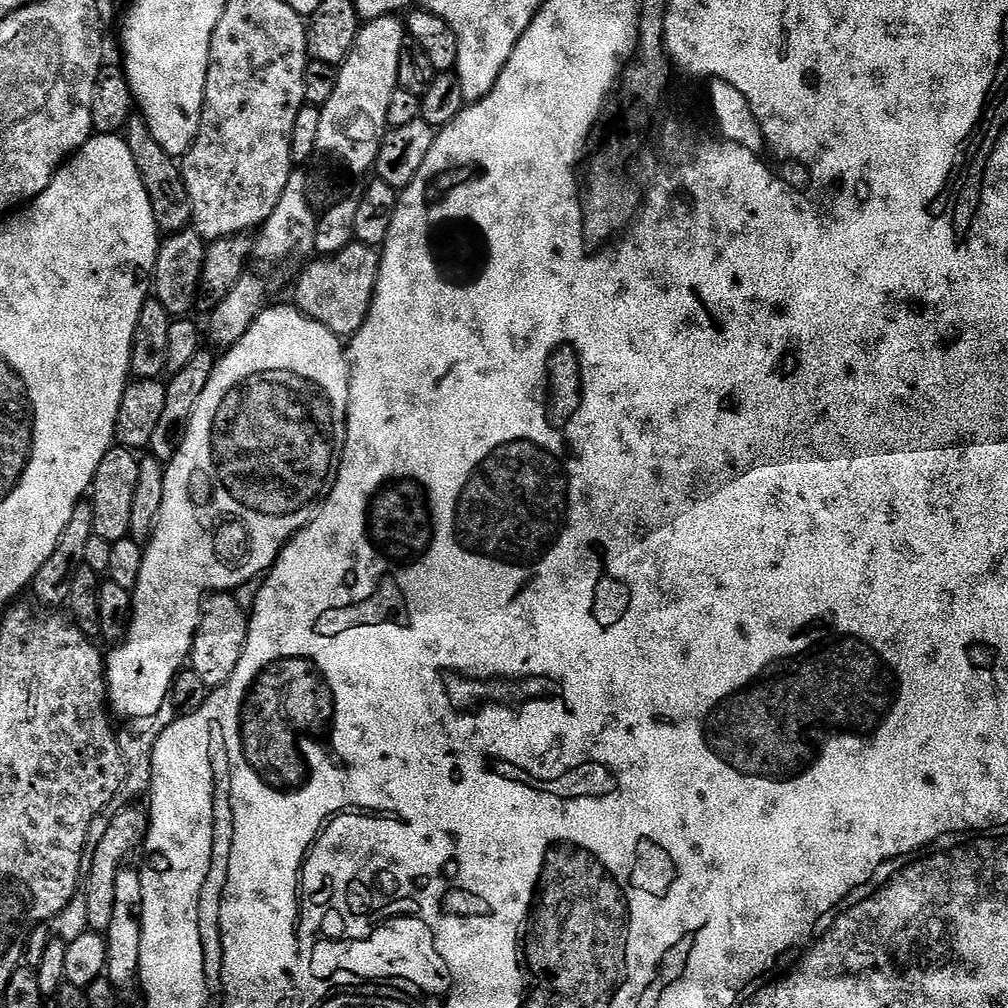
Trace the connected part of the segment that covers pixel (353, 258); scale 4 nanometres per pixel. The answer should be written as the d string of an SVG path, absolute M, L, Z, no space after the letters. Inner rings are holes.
M353 242L333 256L316 258L296 280L295 307L321 320L335 336L351 338L366 322L380 273L380 252L373 245Z

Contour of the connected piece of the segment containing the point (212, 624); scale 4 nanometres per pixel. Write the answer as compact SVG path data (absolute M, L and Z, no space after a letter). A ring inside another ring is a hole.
M212 594L205 599L200 614L200 625L192 643L190 668L206 682L209 690L221 688L234 674L238 662L242 658L242 650L248 637L248 621L246 608L243 608L232 594Z

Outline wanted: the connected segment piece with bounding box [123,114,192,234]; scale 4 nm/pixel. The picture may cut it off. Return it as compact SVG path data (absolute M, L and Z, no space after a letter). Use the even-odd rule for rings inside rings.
M134 114L126 125L123 138L130 146L130 154L134 154L134 166L138 166L138 174L142 178L142 186L146 186L146 194L150 198L150 206L154 210L154 222L161 233L171 234L185 231L192 222L190 194L186 190L186 182L180 173L181 165L150 134L150 126L144 117Z

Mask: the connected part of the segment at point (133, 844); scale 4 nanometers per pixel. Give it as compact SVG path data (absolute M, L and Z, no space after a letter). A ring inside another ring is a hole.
M143 807L124 808L116 812L96 848L91 849L86 864L86 879L82 884L82 895L86 900L88 927L93 932L103 933L110 924L110 914L114 910L114 878L118 870L129 863L128 855L143 845L148 834L148 814Z

